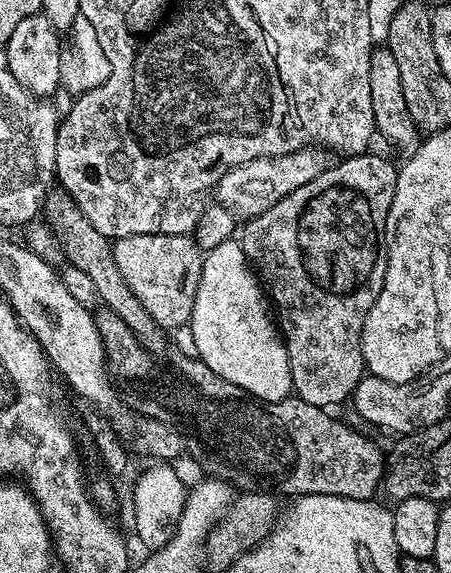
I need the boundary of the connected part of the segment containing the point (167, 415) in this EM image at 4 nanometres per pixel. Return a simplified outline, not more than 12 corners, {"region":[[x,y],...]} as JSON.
{"region":[[95,316],[124,405],[200,440],[239,490],[370,500],[385,452],[298,398],[198,358],[155,365]]}

